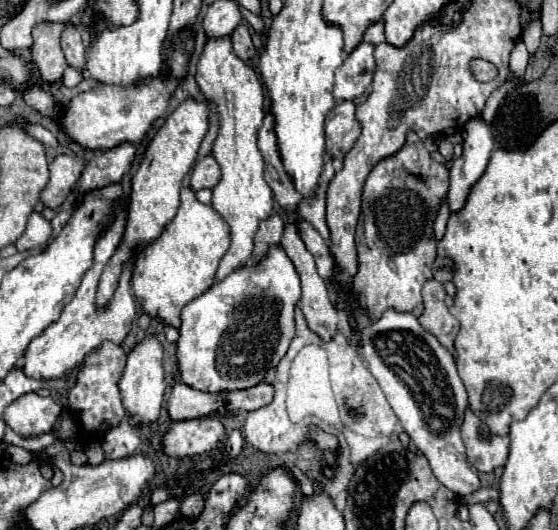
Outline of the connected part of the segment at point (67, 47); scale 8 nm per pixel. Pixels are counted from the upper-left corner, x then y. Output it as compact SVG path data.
M69 23L63 33L61 33L61 49L65 53L65 59L71 67L75 69L83 69L85 67L85 41L83 41L83 33L77 25Z

